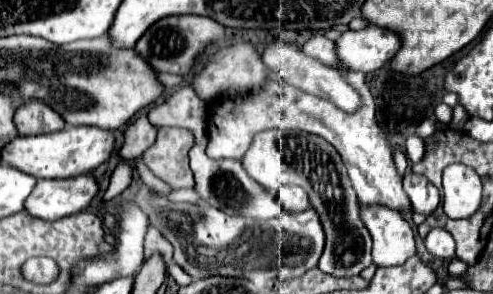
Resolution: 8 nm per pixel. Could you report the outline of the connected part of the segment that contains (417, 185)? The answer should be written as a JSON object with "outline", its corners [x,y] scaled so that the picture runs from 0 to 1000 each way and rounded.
{"outline":[[[824,582],[819,595],[819,643],[840,697],[844,724],[872,731],[888,690],[892,690],[892,650],[884,629],[876,629],[860,595],[844,595],[836,582]]]}

